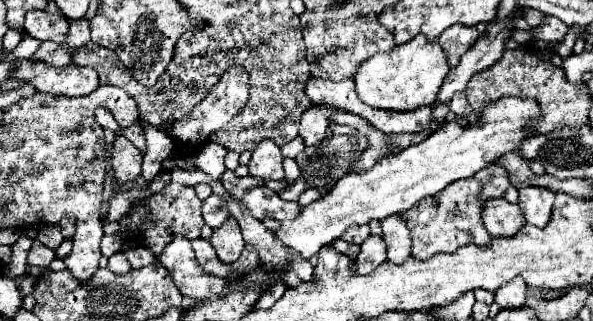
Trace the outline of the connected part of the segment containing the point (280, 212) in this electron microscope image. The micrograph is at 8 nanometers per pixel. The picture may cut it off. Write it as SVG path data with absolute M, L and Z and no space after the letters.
M257 187L257 189L251 189L243 199L241 203L251 211L255 213L257 219L265 219L265 217L271 217L271 219L291 219L295 215L299 215L299 209L301 205L299 203L287 203L283 201L279 195L275 195L271 189L267 187Z

